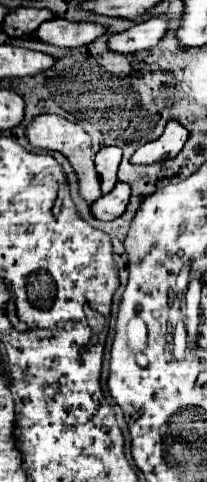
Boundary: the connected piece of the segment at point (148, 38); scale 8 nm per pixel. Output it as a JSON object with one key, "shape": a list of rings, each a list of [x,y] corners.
{"shape":[[[156,17],[156,19],[142,21],[122,33],[110,35],[106,45],[110,51],[116,53],[136,53],[158,45],[164,33],[166,33],[166,17]]]}

